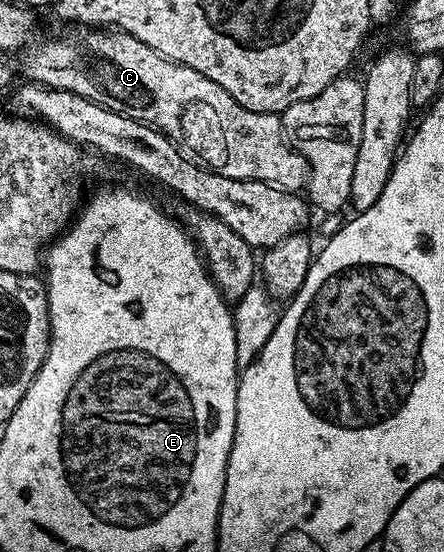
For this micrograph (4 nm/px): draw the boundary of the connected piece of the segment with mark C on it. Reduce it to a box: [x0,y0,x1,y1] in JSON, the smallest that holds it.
[22,29,310,193]

